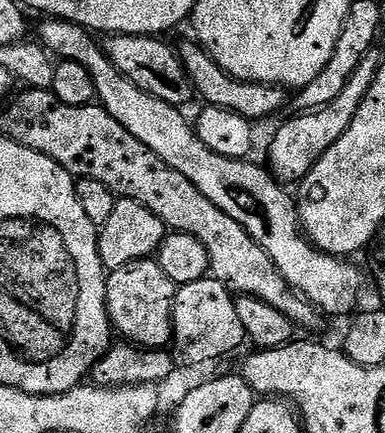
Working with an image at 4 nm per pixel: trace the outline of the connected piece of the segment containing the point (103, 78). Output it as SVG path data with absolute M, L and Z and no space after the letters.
M54 18L42 22L38 43L59 60L72 60L85 66L93 78L95 95L101 107L117 118L117 122L121 122L121 126L125 126L125 130L129 130L137 142L149 146L149 150L153 150L161 162L173 166L177 174L189 178L189 182L193 182L193 186L197 186L197 190L201 190L201 194L205 194L205 198L209 198L217 210L225 210L233 222L241 222L244 230L263 247L269 258L273 258L291 288L310 300L324 317L350 317L360 307L362 274L351 262L337 256L326 256L307 239L299 227L297 204L292 193L290 196L287 193L290 191L275 180L266 167L258 168L251 164L250 159L238 160L213 154L213 150L209 150L209 146L205 146L205 142L201 142L195 133L192 121L186 120L176 105L161 102L161 98L153 98L153 94L145 94L145 90L133 86L129 78L121 75L88 29Z

